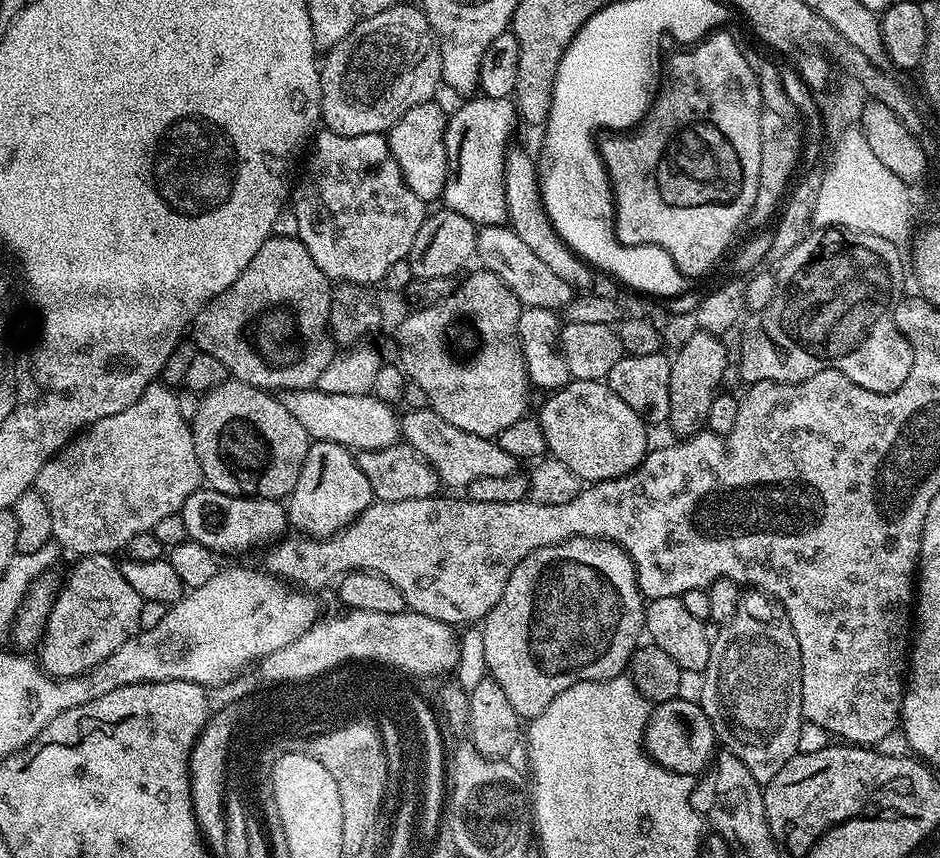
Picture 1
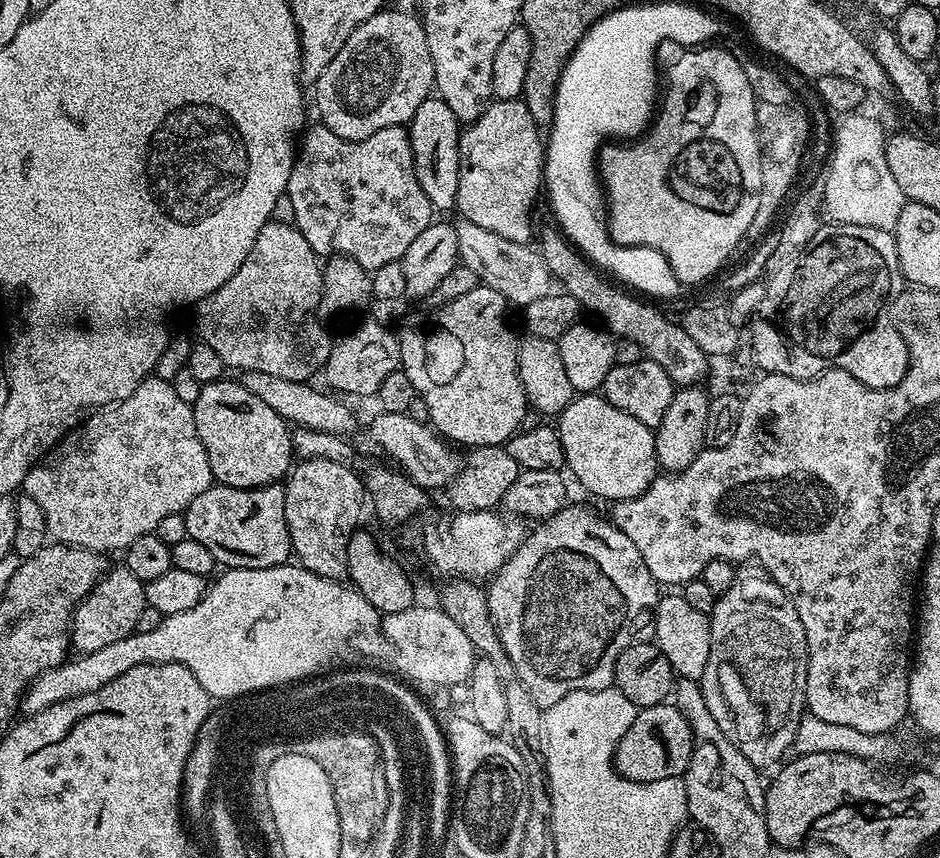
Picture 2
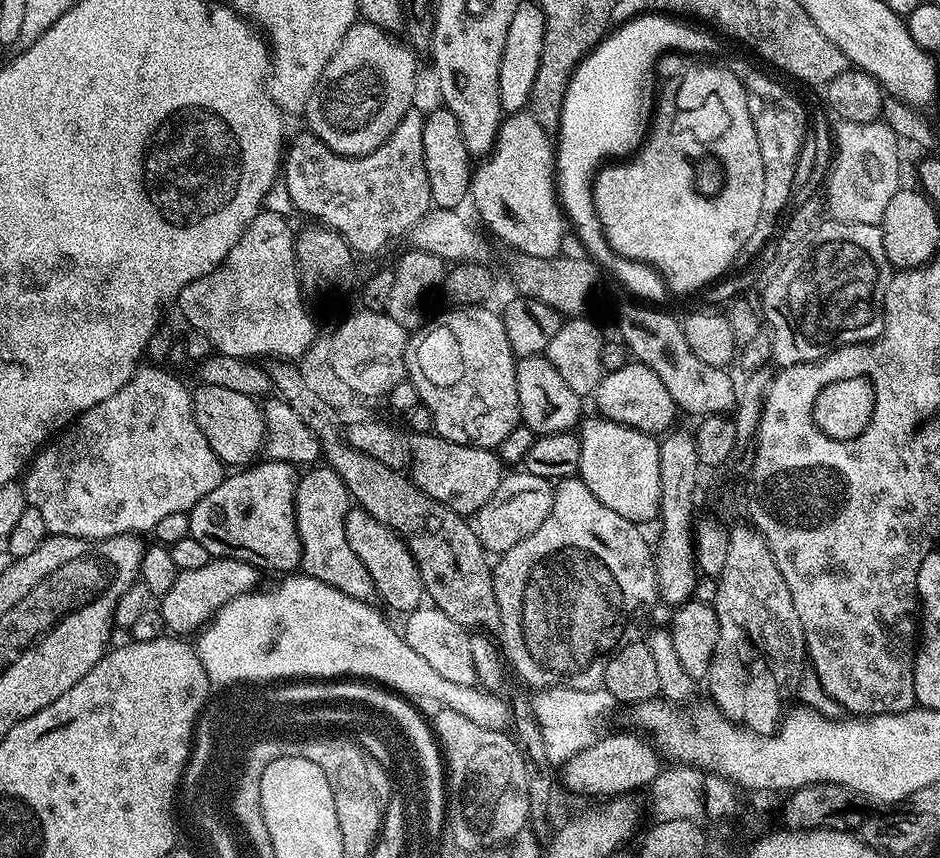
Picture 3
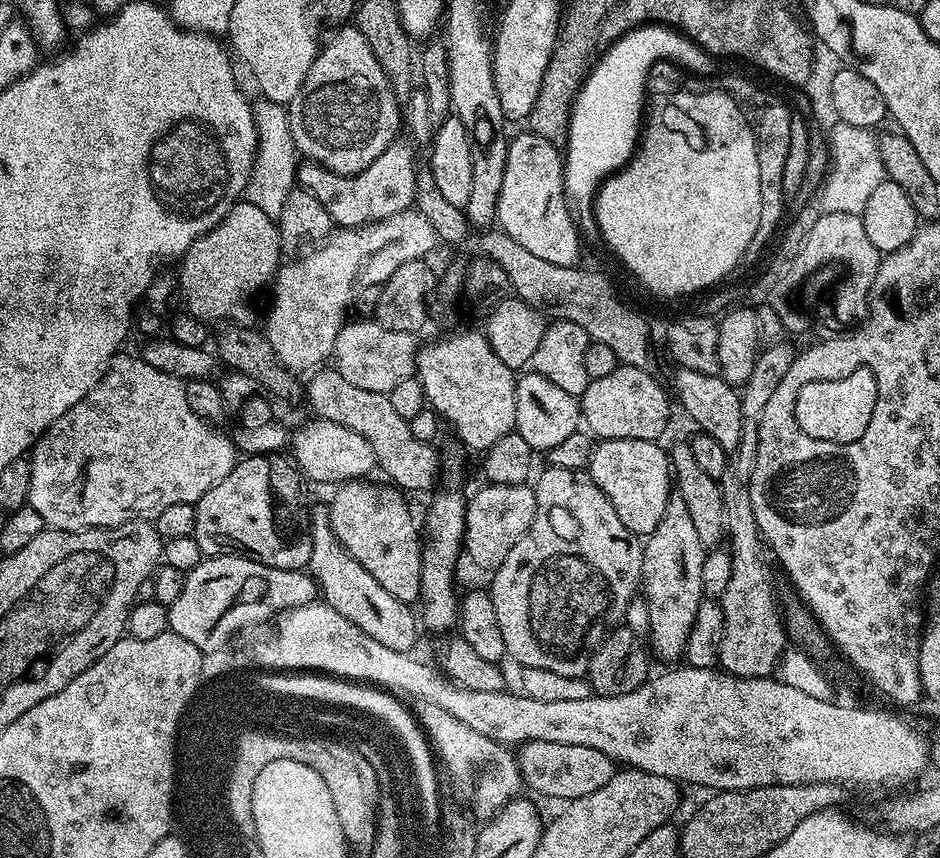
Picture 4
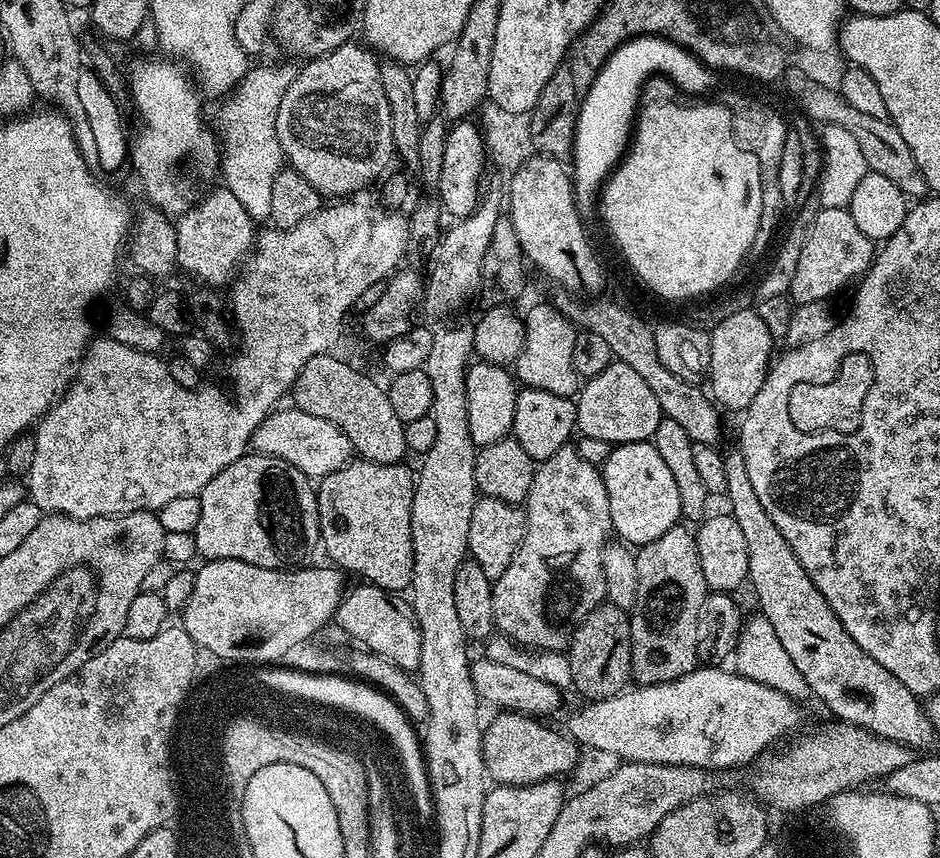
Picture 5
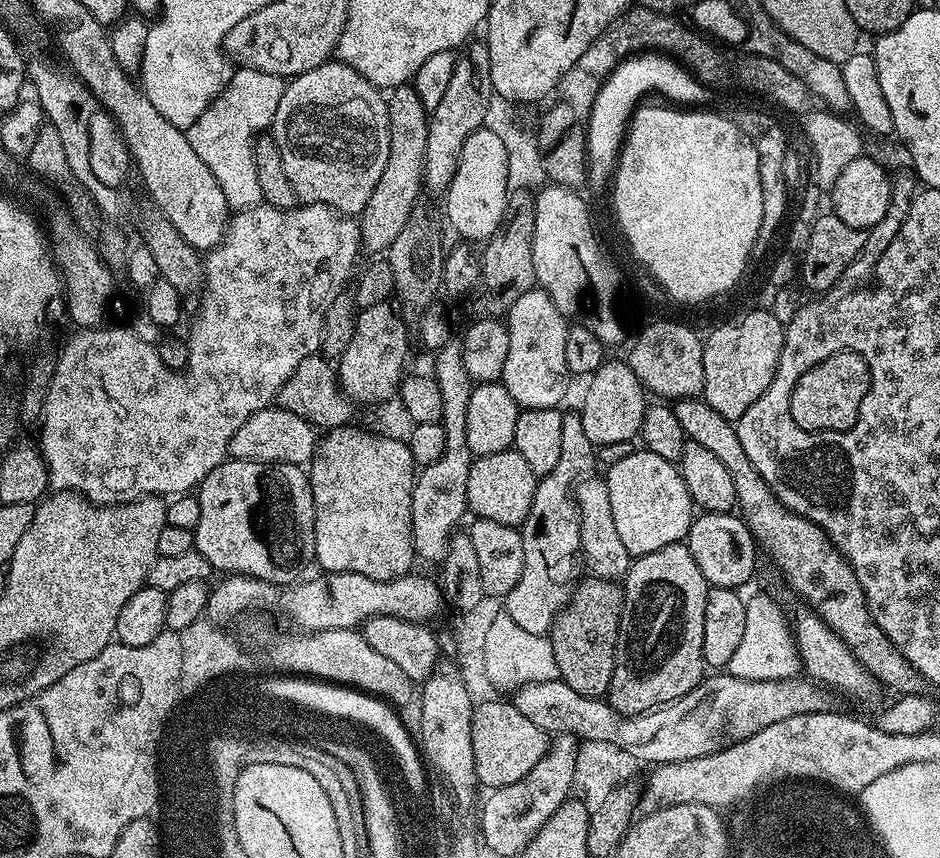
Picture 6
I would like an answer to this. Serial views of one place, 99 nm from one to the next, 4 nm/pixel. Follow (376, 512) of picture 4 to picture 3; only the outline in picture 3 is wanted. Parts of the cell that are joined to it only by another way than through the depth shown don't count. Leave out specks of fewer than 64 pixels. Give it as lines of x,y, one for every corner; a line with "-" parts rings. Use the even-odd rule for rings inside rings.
349,507
346,514
346,542
350,542
350,550
362,558
362,566
370,570
370,578
376,587
376,596
384,599
385,609
393,608
396,612
407,614
425,603
426,593
422,574
418,574
418,566
404,545
404,539
393,528
387,528
378,518
374,518
365,508

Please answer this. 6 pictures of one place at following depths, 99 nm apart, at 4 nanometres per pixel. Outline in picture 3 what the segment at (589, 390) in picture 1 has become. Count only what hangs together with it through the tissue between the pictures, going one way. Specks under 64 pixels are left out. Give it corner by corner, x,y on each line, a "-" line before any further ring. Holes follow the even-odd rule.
592,414
592,417
587,420
588,417
578,428
581,446
579,479
583,480
586,486
590,486
590,494
594,494
594,498
598,498
602,506
610,506
610,510
622,514
622,518
633,522
655,521
660,510
660,483
658,482
660,440
651,432
639,432
630,426
605,420
599,414

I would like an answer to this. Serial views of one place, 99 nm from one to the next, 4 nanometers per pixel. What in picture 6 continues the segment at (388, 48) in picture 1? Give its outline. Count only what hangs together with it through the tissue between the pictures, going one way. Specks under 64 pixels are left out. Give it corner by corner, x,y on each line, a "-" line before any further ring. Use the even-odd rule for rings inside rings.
327,62
285,83
270,135
282,154
282,170
286,170
290,186
294,186
297,201
324,204
352,218
370,202
370,194
374,194
374,186
378,186
378,178
386,170
386,158
390,158
388,101
385,93
362,78
358,70
348,64

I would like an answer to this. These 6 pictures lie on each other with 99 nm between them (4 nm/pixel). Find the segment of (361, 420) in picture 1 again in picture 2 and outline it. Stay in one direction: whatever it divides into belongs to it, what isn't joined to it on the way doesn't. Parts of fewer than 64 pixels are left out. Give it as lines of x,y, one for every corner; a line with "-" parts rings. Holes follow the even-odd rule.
258,370
240,372
238,383
246,390
250,390
250,394
262,398
262,402
266,402
266,406
270,406
270,410
274,410
274,414
278,414
291,425
320,430
326,434
338,434
342,437
347,437
348,432
354,431
356,428
355,414
342,401
335,400
335,398
340,398
327,391
324,393
319,392
316,388
311,388
313,386
311,383
290,378
278,378
274,374
258,374

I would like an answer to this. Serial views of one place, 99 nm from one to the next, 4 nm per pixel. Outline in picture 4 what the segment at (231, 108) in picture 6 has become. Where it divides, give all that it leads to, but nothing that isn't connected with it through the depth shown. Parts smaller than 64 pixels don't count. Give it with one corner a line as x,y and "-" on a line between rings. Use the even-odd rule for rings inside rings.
263,98
257,101
254,104
256,164
252,168
252,177
248,180
246,200
247,203
258,206
258,210
265,212
271,220
279,221
282,209
286,206
286,198
290,198
292,189
297,187
298,153
294,146
294,134
290,134
287,107

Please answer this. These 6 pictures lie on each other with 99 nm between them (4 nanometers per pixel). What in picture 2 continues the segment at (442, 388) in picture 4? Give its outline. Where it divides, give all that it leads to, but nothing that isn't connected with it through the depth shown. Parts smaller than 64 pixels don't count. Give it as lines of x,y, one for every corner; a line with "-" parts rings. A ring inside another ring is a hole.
477,286
470,294
462,294
462,298
429,311
421,324
412,324
399,333
404,372
410,374
416,394
426,402
431,427
453,445
468,444
469,449
507,445
520,431
522,418
529,411
516,361
518,336
512,333
504,308
506,301
498,290

